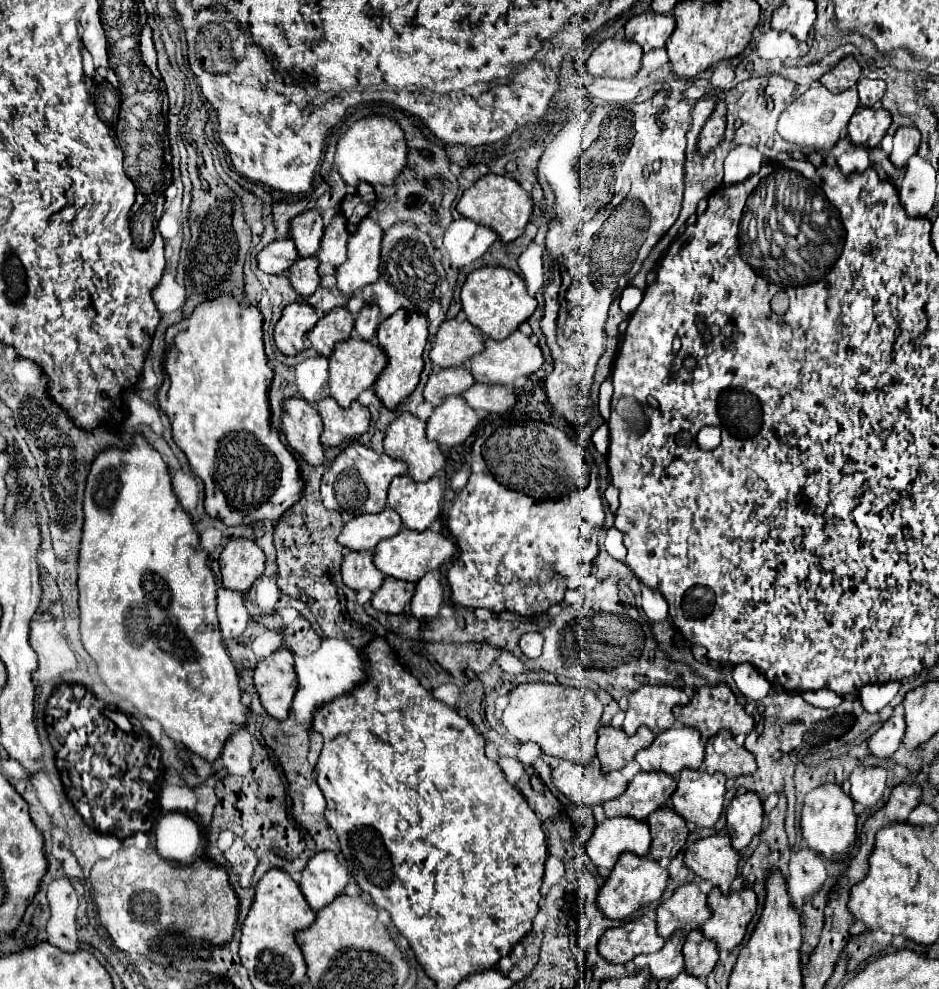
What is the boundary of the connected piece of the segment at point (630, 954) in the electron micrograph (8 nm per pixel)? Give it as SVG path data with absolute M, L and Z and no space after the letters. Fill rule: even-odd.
M634 919L618 927L610 927L598 941L600 955L610 963L626 965L640 953L656 953L664 939L656 931L652 919Z

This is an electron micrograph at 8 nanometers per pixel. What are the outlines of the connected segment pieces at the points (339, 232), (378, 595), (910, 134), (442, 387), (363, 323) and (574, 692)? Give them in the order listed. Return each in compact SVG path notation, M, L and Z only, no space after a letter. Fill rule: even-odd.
M338 213L332 219L332 223L324 229L324 237L320 243L320 251L318 251L318 259L320 259L318 273L320 273L320 277L334 275L336 267L340 267L346 261L348 237L350 237L350 233L346 229L346 219L344 219L344 215Z
M386 577L372 597L372 607L382 613L402 613L414 595L414 587L408 581Z
M900 127L894 135L894 149L890 153L890 161L902 169L908 159L918 151L920 147L920 131L916 127Z
M466 367L438 369L428 377L428 383L424 387L424 399L436 407L450 395L462 395L474 383L476 381Z
M364 305L358 319L356 319L356 333L360 339L364 341L370 341L374 335L376 335L376 329L378 329L378 323L380 323L380 311L376 305Z
M522 683L510 691L510 703L502 713L502 725L518 743L536 743L546 755L588 765L596 757L596 731L602 703L588 687L564 687L550 683Z

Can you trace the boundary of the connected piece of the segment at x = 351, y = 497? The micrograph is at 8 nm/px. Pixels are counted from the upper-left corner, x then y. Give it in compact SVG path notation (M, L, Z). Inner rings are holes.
M352 441L334 459L332 467L322 477L322 501L324 507L336 511L348 511L352 515L360 513L380 513L386 507L386 491L394 477L406 475L406 465L402 461L390 459L386 453L376 453L358 441Z

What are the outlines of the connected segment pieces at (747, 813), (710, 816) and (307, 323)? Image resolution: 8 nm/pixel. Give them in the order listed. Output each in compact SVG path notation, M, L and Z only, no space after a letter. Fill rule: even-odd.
M744 793L730 801L726 809L726 827L732 839L732 847L736 851L744 849L750 843L750 839L760 831L762 819L764 811L758 795Z
M684 769L678 775L678 787L672 795L672 805L674 811L684 819L694 823L696 827L704 829L704 827L714 827L720 813L722 813L722 803L724 803L724 783L726 777L720 773L708 775L706 771L692 771L692 769Z
M292 303L284 309L274 327L274 341L280 353L298 355L304 349L304 335L316 325L318 315L308 303Z

